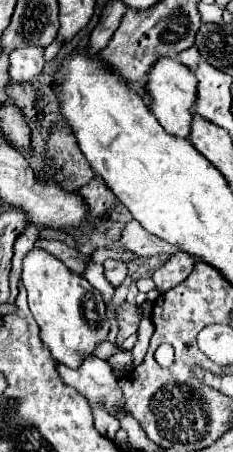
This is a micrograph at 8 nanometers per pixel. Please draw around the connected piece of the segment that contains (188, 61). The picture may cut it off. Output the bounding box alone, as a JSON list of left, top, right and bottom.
[177,46,201,70]

